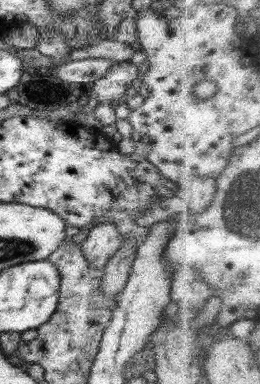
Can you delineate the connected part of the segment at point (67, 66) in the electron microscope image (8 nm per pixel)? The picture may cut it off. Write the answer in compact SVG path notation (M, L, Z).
M89 57L88 59L79 59L60 64L58 65L58 70L53 73L54 76L62 81L86 84L104 77L113 64L113 61L109 59Z

